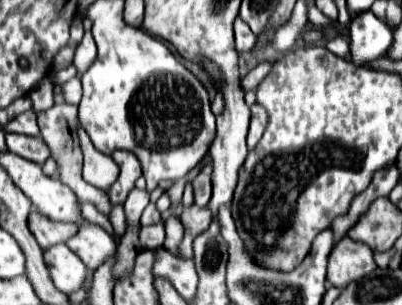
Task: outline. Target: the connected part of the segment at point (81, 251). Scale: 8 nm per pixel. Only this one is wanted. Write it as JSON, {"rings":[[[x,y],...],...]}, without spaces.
{"rings":[[[93,223],[79,225],[77,235],[73,235],[71,241],[65,245],[83,261],[89,273],[95,271],[115,251],[113,237],[105,229]]]}

